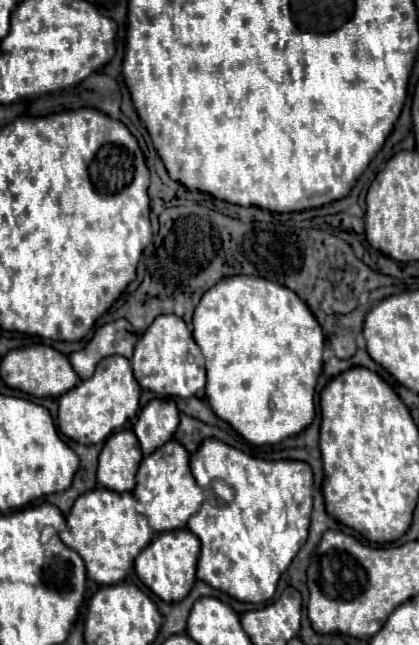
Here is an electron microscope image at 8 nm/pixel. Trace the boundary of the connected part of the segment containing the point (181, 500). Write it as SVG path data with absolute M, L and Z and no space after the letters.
M166 442L166 446L160 446L154 450L154 454L142 458L138 472L136 472L136 488L134 496L144 506L146 516L150 518L150 526L156 532L186 528L186 522L190 516L194 516L202 502L206 500L206 491L198 482L194 482L194 476L190 472L190 454L180 442Z

